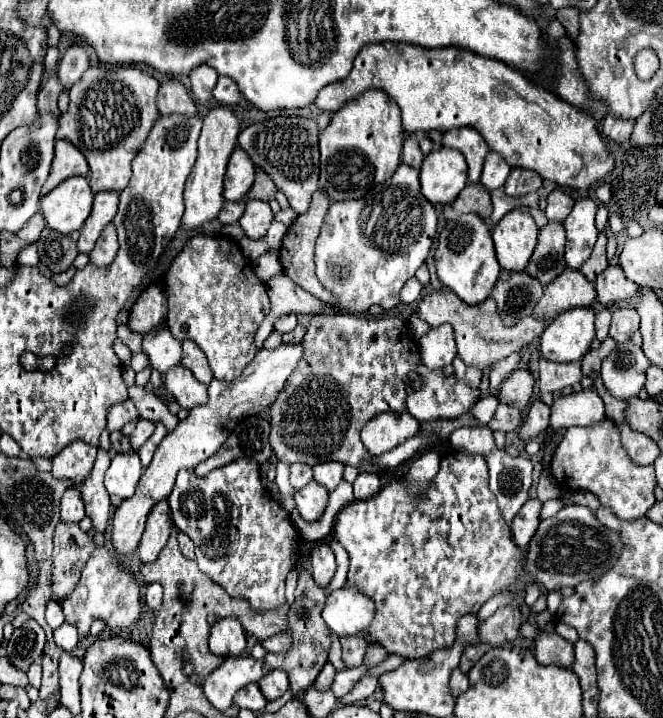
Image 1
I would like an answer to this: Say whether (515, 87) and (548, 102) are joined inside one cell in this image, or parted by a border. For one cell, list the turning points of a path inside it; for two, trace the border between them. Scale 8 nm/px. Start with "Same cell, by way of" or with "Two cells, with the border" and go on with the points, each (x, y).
Same cell, by way of (549, 98)

